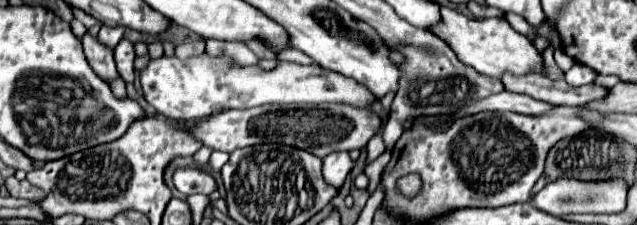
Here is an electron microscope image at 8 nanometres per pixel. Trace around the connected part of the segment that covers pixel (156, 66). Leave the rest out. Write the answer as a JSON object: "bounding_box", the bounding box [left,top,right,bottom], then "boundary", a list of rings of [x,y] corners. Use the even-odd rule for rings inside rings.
{"bounding_box":[141,51,375,119],"boundary":[[[205,51],[189,59],[179,59],[175,55],[149,59],[149,65],[141,71],[141,87],[147,103],[169,119],[199,119],[225,109],[247,109],[265,103],[349,103],[355,107],[369,107],[375,101],[373,93],[357,81],[319,65],[303,67],[279,61],[273,71],[265,71],[261,67],[237,65],[225,55],[211,57]]]}

